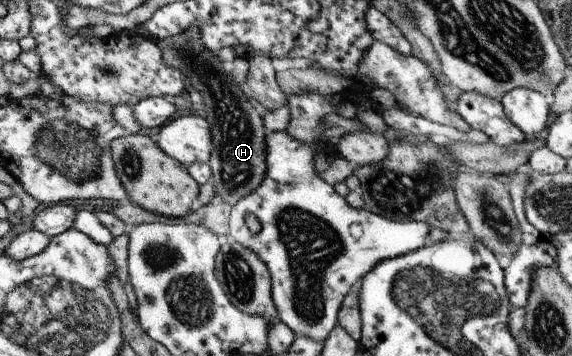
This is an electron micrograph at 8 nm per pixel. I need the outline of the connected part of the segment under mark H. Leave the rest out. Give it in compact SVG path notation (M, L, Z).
M183 33L174 34L169 38L158 41L162 52L163 62L176 68L184 77L188 90L198 91L202 97L200 108L206 112L204 119L210 126L211 150L208 167L211 169L211 179L214 195L227 203L231 208L239 199L247 196L262 181L265 174L265 131L261 122L261 112L250 103L246 91L233 82L231 75L226 75L217 54L208 51L199 40L188 40Z

